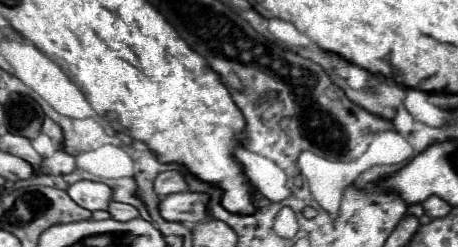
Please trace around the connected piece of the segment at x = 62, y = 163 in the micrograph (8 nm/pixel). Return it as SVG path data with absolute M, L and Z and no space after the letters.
M57 150L55 156L43 160L43 172L45 174L69 174L75 170L75 158Z

